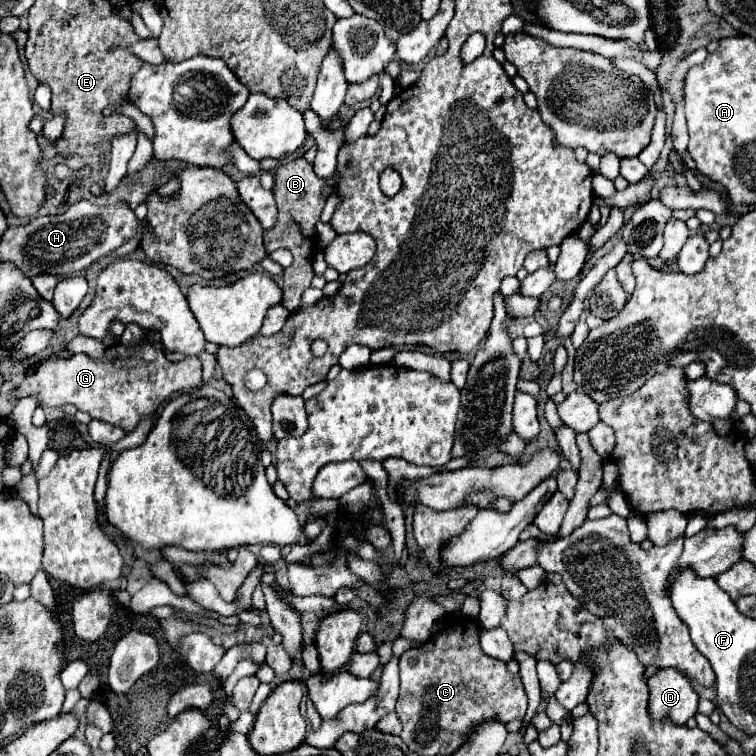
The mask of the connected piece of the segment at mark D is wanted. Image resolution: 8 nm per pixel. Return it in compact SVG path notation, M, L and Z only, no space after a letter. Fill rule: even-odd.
M659 670L647 680L647 688L651 720L669 718L673 724L681 726L697 712L697 692L677 670Z

